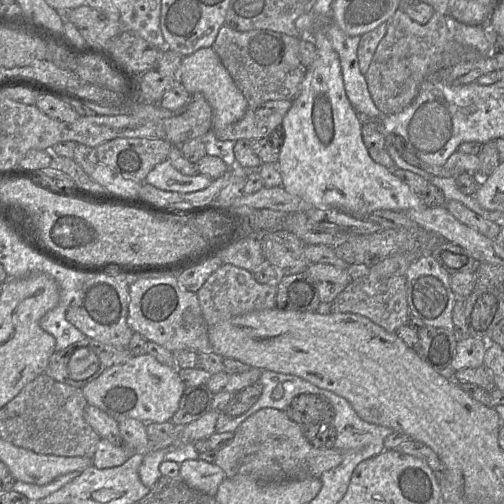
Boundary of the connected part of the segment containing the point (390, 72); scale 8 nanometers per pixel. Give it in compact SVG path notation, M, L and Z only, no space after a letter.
M398 9L385 22L385 36L379 42L364 75L372 100L382 115L398 113L408 107L429 74L457 62L484 57L475 48L463 47L451 38L447 17L435 12L426 24L419 24Z

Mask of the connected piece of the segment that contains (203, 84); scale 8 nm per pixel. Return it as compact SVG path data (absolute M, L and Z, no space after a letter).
M212 47L201 48L182 59L179 82L190 95L201 93L212 109L211 130L221 130L238 122L245 115L248 104Z

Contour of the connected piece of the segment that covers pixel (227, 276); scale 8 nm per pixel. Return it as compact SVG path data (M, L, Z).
M222 264L208 277L196 294L203 318L209 328L233 317L276 308L278 285L279 280L259 284L251 272L231 264Z

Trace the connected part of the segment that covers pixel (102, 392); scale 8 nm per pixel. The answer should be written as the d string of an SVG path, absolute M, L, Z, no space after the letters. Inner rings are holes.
M145 353L107 368L81 390L88 405L99 408L117 422L132 418L143 423L164 423L171 421L186 389L178 370L177 367L161 364Z

